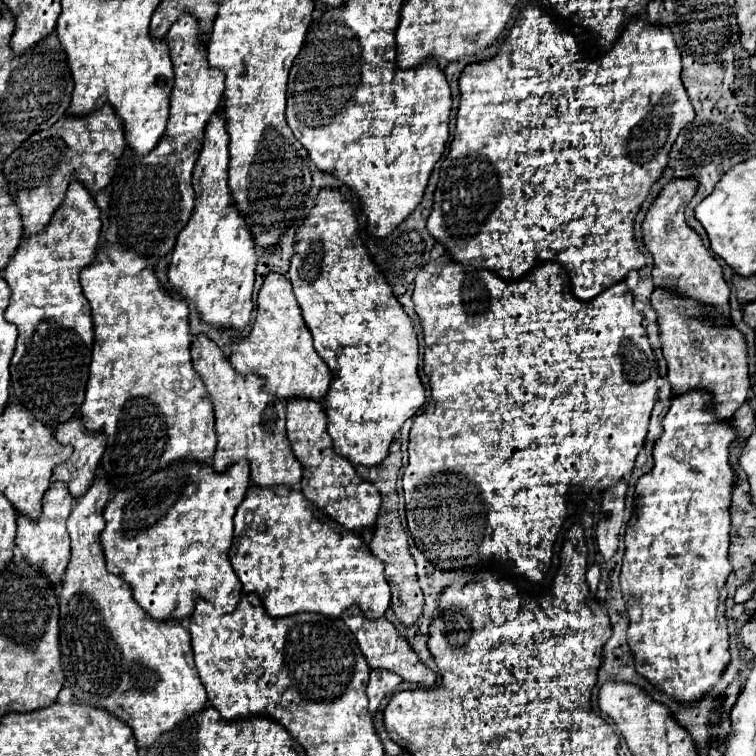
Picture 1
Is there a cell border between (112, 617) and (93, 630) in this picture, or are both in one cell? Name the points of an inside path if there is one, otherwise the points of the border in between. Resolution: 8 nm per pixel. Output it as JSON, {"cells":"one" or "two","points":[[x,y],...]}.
{"cells":"one","points":[[105,623]]}

